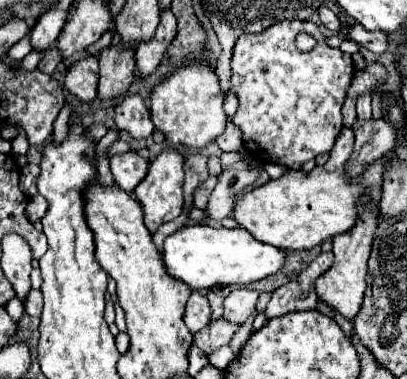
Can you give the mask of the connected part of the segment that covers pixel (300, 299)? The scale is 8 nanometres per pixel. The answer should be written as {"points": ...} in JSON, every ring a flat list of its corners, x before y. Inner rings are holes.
{"points":[[320,253,298,277,298,289,292,291,292,281,278,287,272,293,270,303,266,305,266,319,272,317,282,317,286,313,292,311,308,311,308,309,316,309,318,299,314,293,314,281,316,277,320,277,324,271,328,271,334,263,334,253]]}

